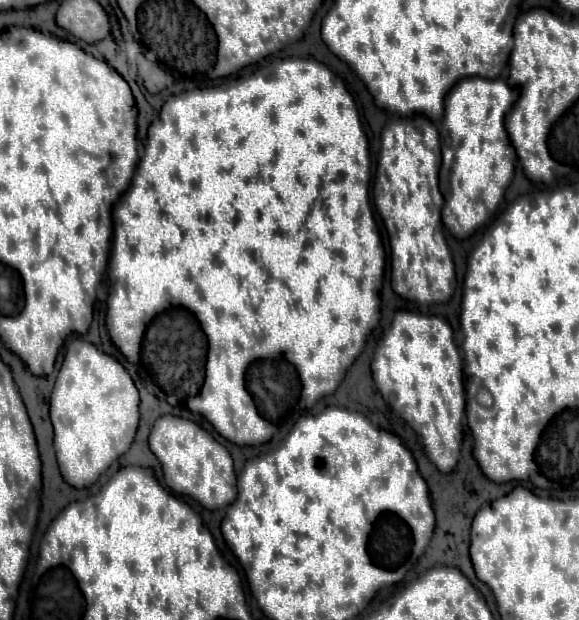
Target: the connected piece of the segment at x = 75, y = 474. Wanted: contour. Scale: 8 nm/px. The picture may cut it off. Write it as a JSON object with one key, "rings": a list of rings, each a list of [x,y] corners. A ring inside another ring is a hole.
{"rings":[[[75,336],[66,348],[62,368],[50,396],[54,452],[60,474],[74,488],[92,486],[132,444],[138,428],[138,390],[126,368]]]}

